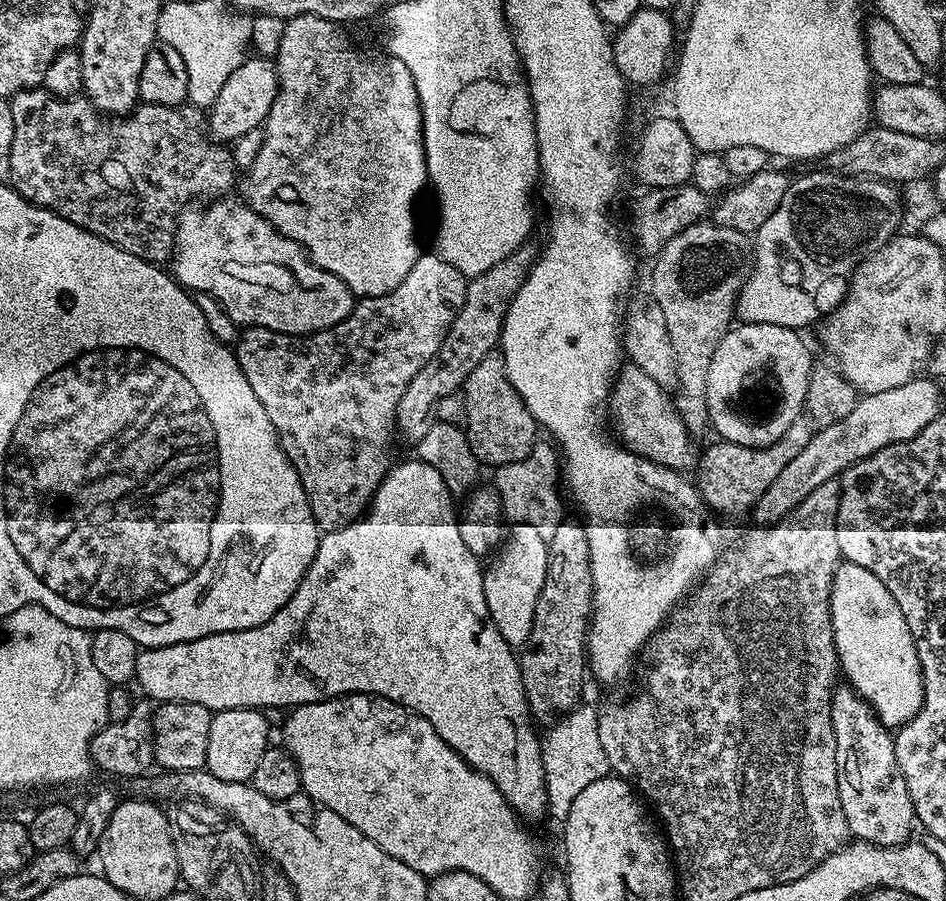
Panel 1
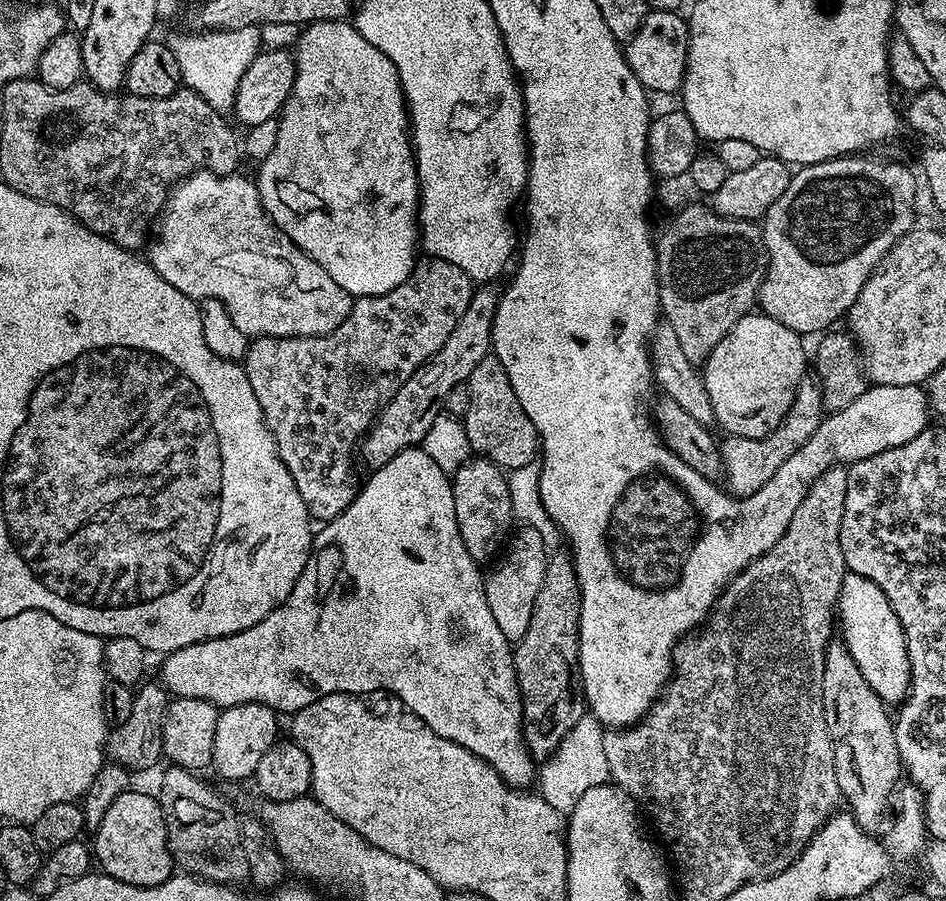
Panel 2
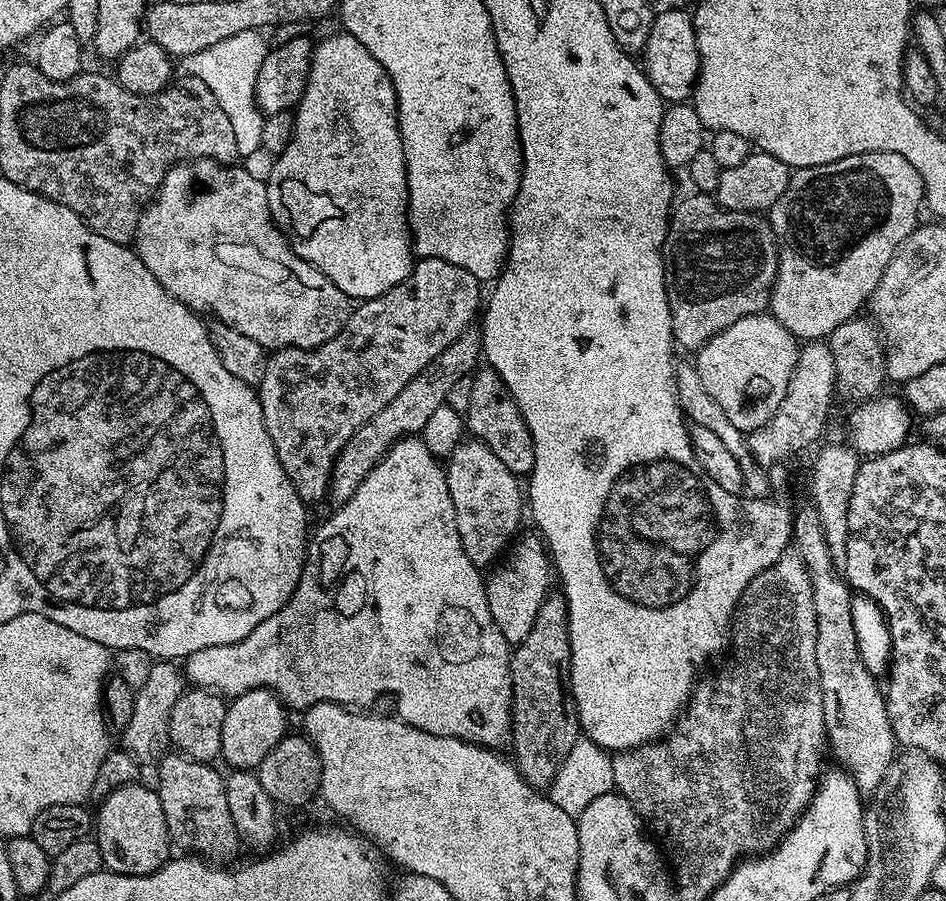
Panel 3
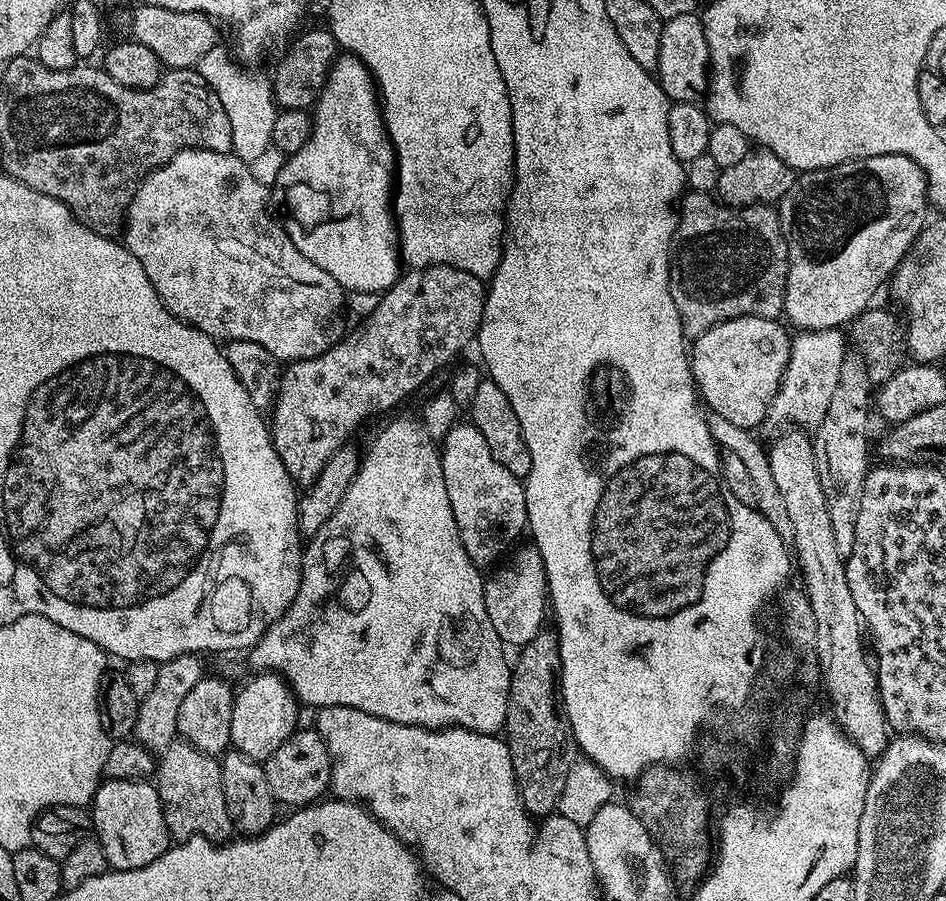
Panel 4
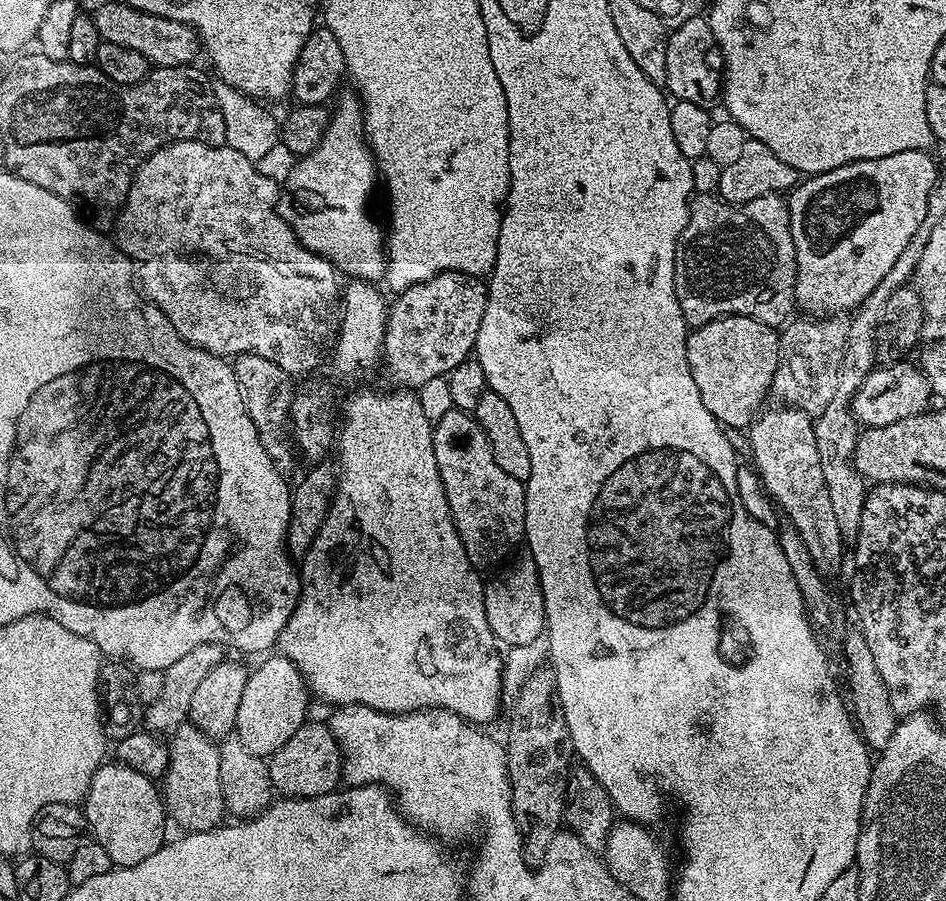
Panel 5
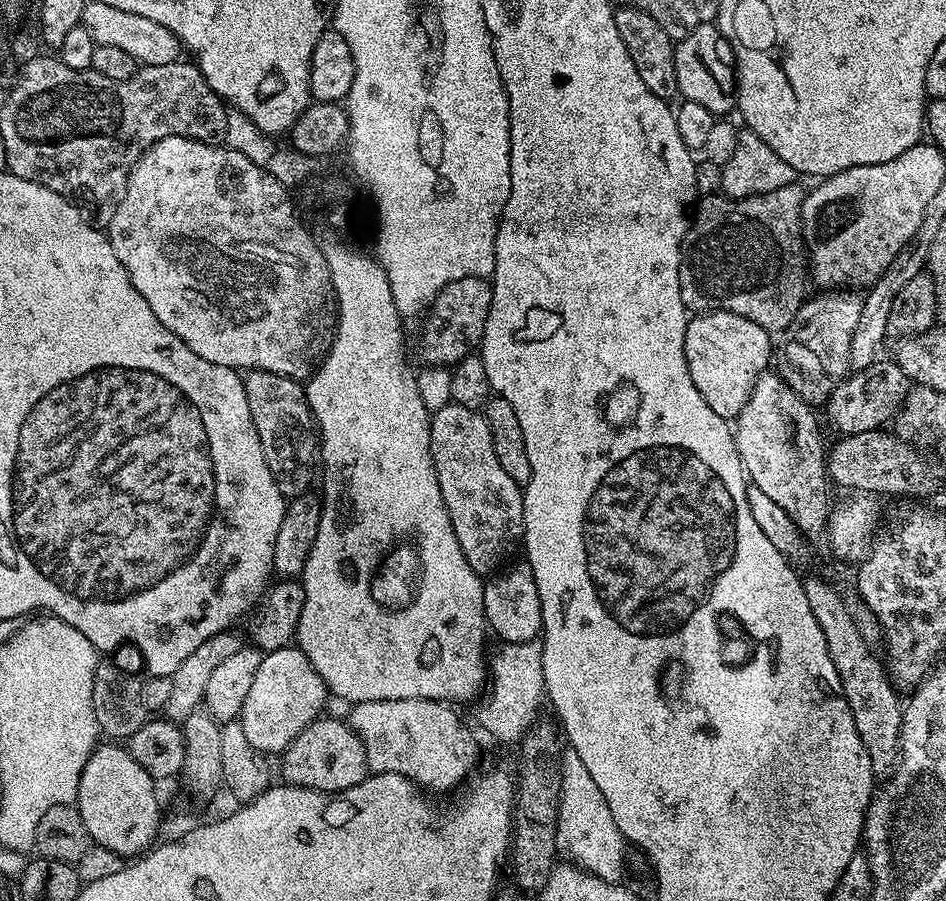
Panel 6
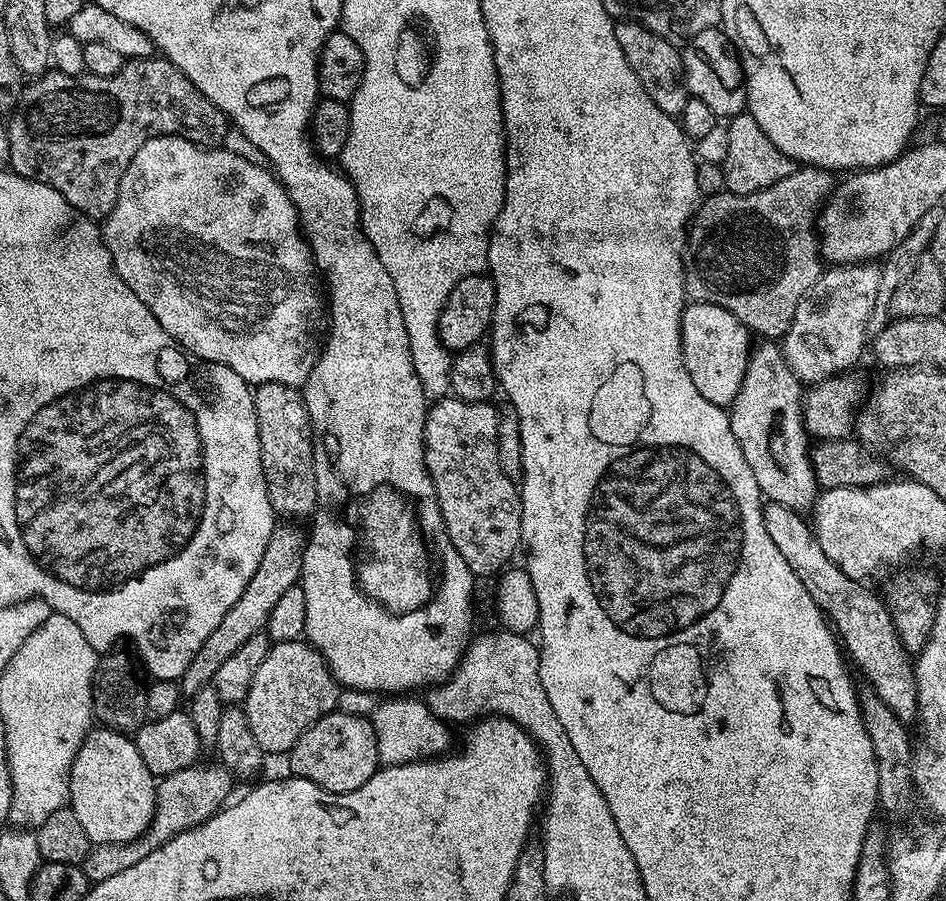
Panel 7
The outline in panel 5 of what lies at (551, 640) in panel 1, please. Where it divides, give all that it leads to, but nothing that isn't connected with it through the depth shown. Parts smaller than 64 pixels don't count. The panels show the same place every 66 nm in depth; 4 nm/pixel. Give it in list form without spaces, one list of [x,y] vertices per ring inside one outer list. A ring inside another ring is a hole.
[[[551,670],[530,674],[513,704],[516,705],[508,718],[506,739],[508,781],[512,783],[512,817],[520,835],[520,845],[524,848],[524,861],[529,866],[539,866],[546,858],[546,850],[550,850],[550,842],[554,842],[566,820],[570,769],[574,764],[572,739],[558,698],[556,675]]]

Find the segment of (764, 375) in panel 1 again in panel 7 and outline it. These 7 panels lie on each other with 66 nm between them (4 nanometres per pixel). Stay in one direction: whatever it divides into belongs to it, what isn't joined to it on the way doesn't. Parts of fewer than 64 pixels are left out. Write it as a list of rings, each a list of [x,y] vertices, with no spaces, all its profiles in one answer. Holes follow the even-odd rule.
[[[692,302],[682,314],[680,333],[682,358],[686,374],[690,374],[690,382],[694,382],[694,390],[698,390],[706,402],[714,402],[719,408],[727,409],[735,404],[754,347],[747,326],[722,306]]]

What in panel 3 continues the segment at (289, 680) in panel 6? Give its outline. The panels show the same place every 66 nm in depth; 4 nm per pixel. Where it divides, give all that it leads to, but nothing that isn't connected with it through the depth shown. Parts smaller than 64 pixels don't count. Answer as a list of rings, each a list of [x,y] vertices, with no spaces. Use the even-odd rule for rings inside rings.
[[[252,688],[228,704],[226,722],[222,722],[222,746],[220,755],[223,763],[236,770],[255,770],[260,767],[262,758],[278,746],[278,742],[289,731],[286,705],[276,693],[268,688]]]

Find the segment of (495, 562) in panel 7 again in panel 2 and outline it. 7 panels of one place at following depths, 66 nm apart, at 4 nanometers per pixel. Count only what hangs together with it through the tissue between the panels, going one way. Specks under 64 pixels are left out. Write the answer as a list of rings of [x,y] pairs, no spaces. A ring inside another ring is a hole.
[[[469,458],[451,477],[451,482],[458,534],[462,534],[466,550],[470,550],[470,558],[485,562],[492,555],[495,557],[505,547],[514,528],[507,475],[491,460]]]

